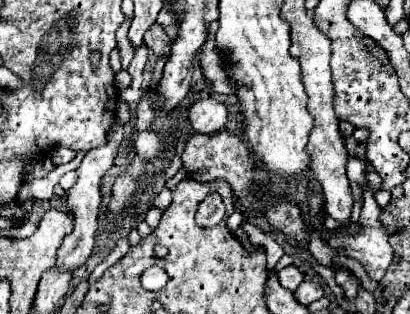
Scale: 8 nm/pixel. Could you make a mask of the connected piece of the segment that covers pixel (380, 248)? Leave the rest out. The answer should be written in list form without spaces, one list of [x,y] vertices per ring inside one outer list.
[[[372,192],[364,194],[364,206],[360,214],[362,232],[356,236],[342,236],[342,234],[330,234],[322,232],[322,238],[332,248],[344,248],[344,254],[350,258],[356,258],[364,268],[370,280],[380,280],[384,272],[388,270],[394,250],[388,242],[388,232],[384,224],[380,222],[380,206],[374,200]]]

